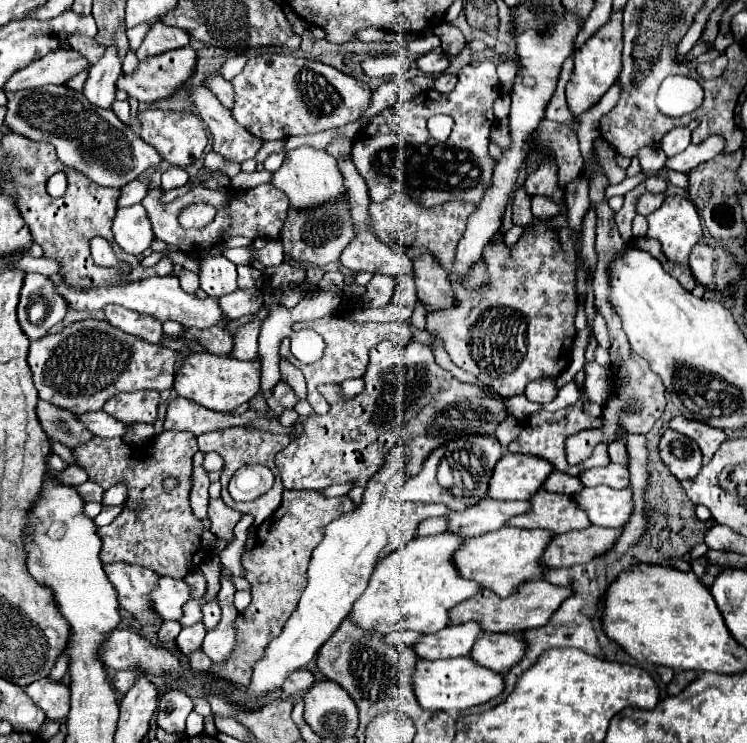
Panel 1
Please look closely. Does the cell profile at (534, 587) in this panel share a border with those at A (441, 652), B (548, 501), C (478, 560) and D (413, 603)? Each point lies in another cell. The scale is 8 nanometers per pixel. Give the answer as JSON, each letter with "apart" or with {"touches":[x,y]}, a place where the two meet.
{"A":{"touches":[469,621]},"B":"apart","C":{"touches":[515,591]},"D":{"touches":[462,602]}}

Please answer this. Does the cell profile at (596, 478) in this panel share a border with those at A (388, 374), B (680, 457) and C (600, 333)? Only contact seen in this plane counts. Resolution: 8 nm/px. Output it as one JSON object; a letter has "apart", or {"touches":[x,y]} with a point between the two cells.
{"A":"apart","B":"apart","C":"apart"}

